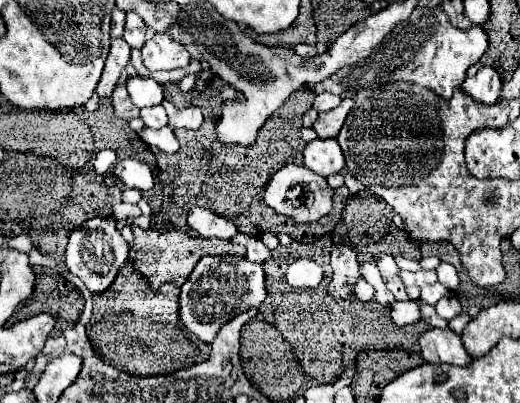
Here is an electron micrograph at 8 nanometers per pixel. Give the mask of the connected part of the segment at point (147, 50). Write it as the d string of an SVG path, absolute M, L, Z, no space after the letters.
M156 33L152 39L144 43L142 59L150 71L178 69L188 65L190 53L166 33Z

